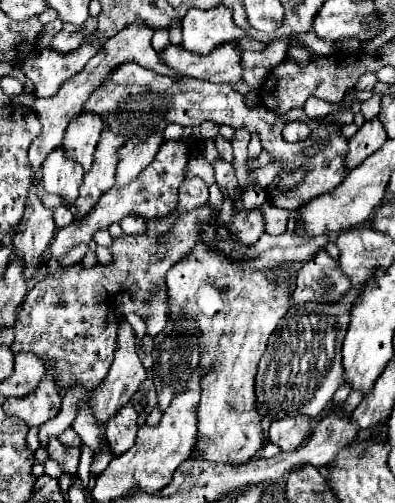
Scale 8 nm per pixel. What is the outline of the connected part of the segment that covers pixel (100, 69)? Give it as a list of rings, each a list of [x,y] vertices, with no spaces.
[[[141,23],[131,25],[131,29],[123,29],[123,33],[119,33],[119,35],[115,35],[115,37],[107,39],[107,41],[103,43],[103,49],[97,51],[97,55],[91,57],[89,63],[85,65],[85,69],[83,69],[81,73],[77,73],[75,77],[71,77],[71,81],[67,81],[67,83],[59,89],[57,95],[47,97],[47,99],[35,99],[33,111],[35,111],[37,119],[39,119],[41,125],[43,125],[43,131],[41,131],[41,135],[39,135],[39,137],[31,143],[31,147],[29,147],[29,161],[31,161],[33,171],[37,171],[37,169],[41,167],[41,163],[43,163],[45,157],[47,157],[47,153],[51,153],[53,149],[57,149],[57,147],[61,145],[63,133],[65,133],[69,121],[79,115],[79,109],[83,109],[87,97],[89,97],[103,81],[107,81],[107,75],[111,75],[111,71],[115,71],[119,65],[123,65],[123,63],[127,63],[127,61],[135,61],[137,65],[143,65],[145,69],[151,69],[151,71],[155,71],[155,73],[163,73],[163,75],[167,75],[167,77],[171,77],[171,79],[175,79],[175,81],[179,81],[179,77],[183,77],[181,73],[175,73],[175,69],[171,69],[169,65],[163,65],[163,61],[159,61],[155,49],[151,47],[151,37],[153,37],[153,29],[151,29],[151,31],[149,31],[149,29],[145,31],[145,27],[143,27]]]

